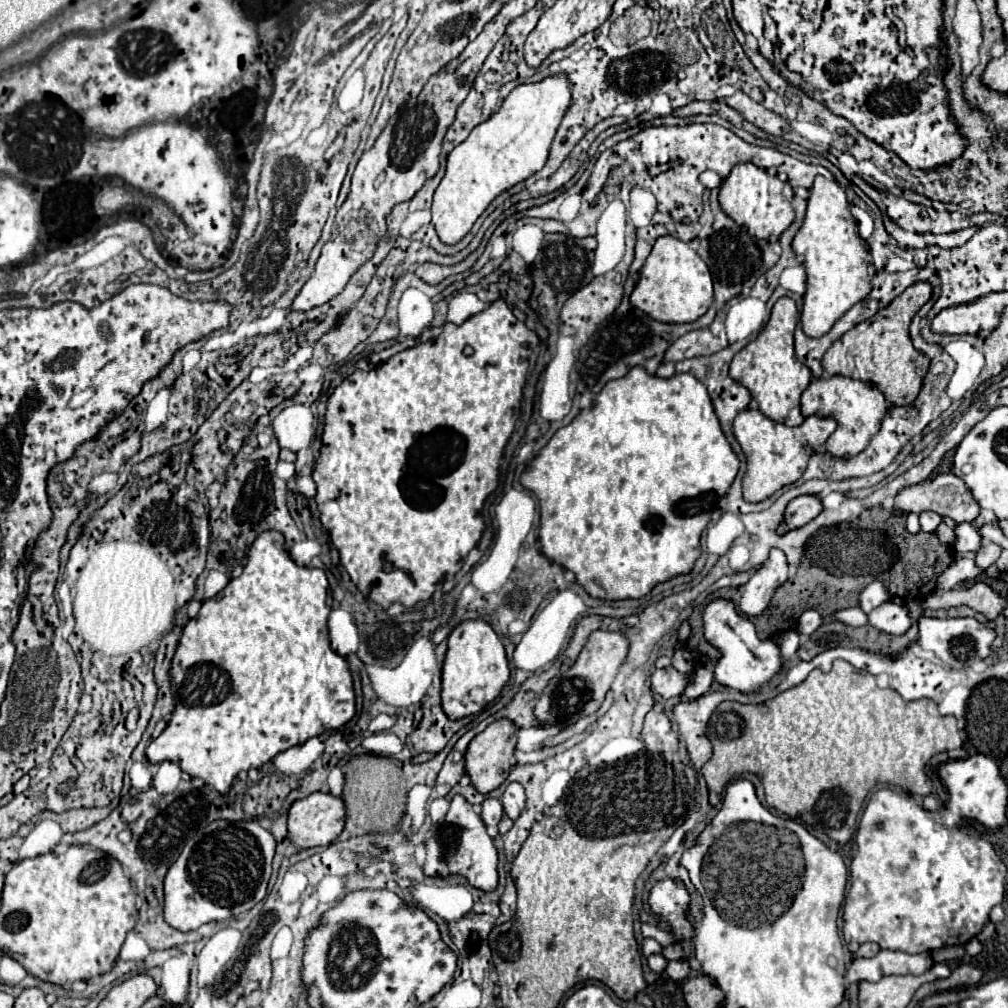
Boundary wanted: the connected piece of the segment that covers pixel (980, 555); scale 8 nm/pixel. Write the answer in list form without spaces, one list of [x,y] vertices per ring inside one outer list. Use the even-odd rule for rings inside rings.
[[[985,542],[983,546],[981,546],[981,550],[977,552],[977,558],[975,558],[975,562],[979,564],[979,568],[983,568],[983,570],[987,570],[991,564],[995,564],[995,560],[999,558],[999,554],[1001,554],[1001,546],[999,544],[993,544],[993,542]]]

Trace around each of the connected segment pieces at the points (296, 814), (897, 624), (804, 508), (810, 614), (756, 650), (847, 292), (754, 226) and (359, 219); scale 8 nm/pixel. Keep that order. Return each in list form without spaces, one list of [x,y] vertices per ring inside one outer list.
[[[313,792],[293,802],[289,810],[289,838],[303,848],[331,844],[345,826],[345,804],[337,796]]]
[[[891,600],[871,610],[867,618],[869,618],[869,626],[879,628],[881,632],[887,634],[903,634],[913,624],[913,620],[907,616],[907,610],[901,604],[895,604]]]
[[[815,494],[793,498],[789,502],[789,506],[787,506],[787,512],[785,512],[785,518],[783,518],[783,526],[781,526],[779,532],[783,534],[785,530],[799,528],[799,526],[807,524],[809,520],[819,516],[821,510],[823,510],[823,504],[821,504],[819,496],[815,496]]]
[[[807,610],[801,614],[799,622],[797,622],[797,628],[801,634],[811,634],[815,632],[817,628],[821,626],[821,616],[815,612],[815,610]]]
[[[713,600],[711,604],[707,604],[707,608],[703,612],[703,632],[708,642],[721,650],[721,654],[723,654],[715,668],[717,684],[739,690],[739,692],[753,692],[761,684],[767,684],[771,678],[775,678],[779,674],[779,670],[781,670],[779,646],[773,644],[771,640],[759,640],[755,634],[755,626],[747,618],[743,618],[735,612],[733,602]]]
[[[817,176],[809,192],[805,222],[791,246],[797,256],[803,256],[807,270],[807,292],[801,310],[803,332],[811,338],[821,338],[853,304],[871,292],[869,266],[873,260],[867,242],[857,234],[857,222],[851,216],[850,203],[840,184],[833,178]]]
[[[737,164],[723,180],[719,192],[719,204],[731,216],[740,231],[758,240],[777,240],[795,219],[791,202],[783,194],[783,182],[755,164]]]
[[[431,76],[417,96],[417,104],[401,106],[399,112],[387,122],[373,148],[363,152],[359,158],[351,180],[351,192],[335,218],[337,236],[331,236],[331,240],[323,246],[317,266],[301,292],[295,296],[291,310],[307,312],[325,304],[337,296],[347,286],[353,272],[373,256],[377,242],[387,232],[385,216],[399,202],[411,200],[423,184],[437,174],[443,136],[453,124],[457,106],[465,100],[471,86],[473,82],[439,82],[439,76]]]

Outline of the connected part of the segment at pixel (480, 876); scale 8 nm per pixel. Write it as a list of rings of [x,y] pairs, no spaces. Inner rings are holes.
[[[455,796],[451,800],[451,808],[445,816],[445,822],[453,828],[439,830],[435,826],[431,832],[431,838],[425,840],[425,846],[427,846],[427,860],[423,864],[425,876],[461,874],[475,888],[495,890],[497,888],[497,848],[493,846],[493,840],[487,834],[481,816],[473,810],[473,806],[463,796]]]

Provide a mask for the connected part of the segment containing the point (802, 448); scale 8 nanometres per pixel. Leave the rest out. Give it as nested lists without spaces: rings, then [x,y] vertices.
[[[747,408],[735,416],[733,422],[733,434],[737,442],[743,448],[743,454],[747,458],[747,472],[743,478],[743,496],[747,502],[761,502],[769,496],[773,496],[777,490],[781,490],[787,484],[797,482],[811,458],[811,454],[827,442],[827,438],[835,432],[837,422],[833,416],[821,418],[821,416],[809,416],[805,422],[797,428],[789,428],[781,422],[769,420],[759,410]]]

